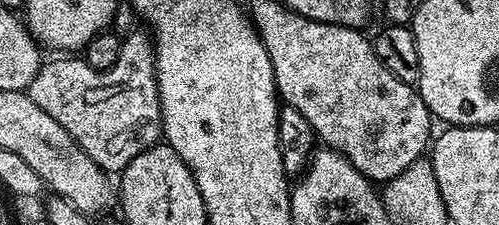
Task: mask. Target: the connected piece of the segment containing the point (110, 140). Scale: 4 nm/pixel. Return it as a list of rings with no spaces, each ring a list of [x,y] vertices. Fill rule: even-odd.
[[[134,30],[124,37],[115,66],[107,70],[95,70],[83,58],[57,59],[61,60],[46,59],[31,78],[27,89],[31,102],[51,114],[104,172],[120,174],[131,158],[162,139],[157,67],[148,31]]]

